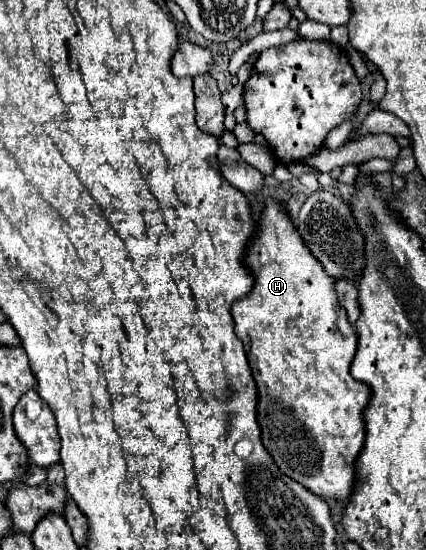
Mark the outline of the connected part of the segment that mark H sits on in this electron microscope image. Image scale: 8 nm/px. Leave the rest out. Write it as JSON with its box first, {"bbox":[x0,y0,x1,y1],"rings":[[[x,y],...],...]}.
{"bbox":[231,198,369,502],"rings":[[[275,198],[265,200],[257,234],[245,248],[243,264],[255,282],[249,294],[233,302],[231,316],[257,384],[257,422],[263,446],[283,474],[323,500],[345,502],[355,482],[355,458],[365,442],[363,410],[369,402],[369,388],[349,374],[351,360],[357,352],[357,332],[347,322],[347,314],[337,300],[335,280],[327,276],[321,262],[309,254],[287,210]]]}

